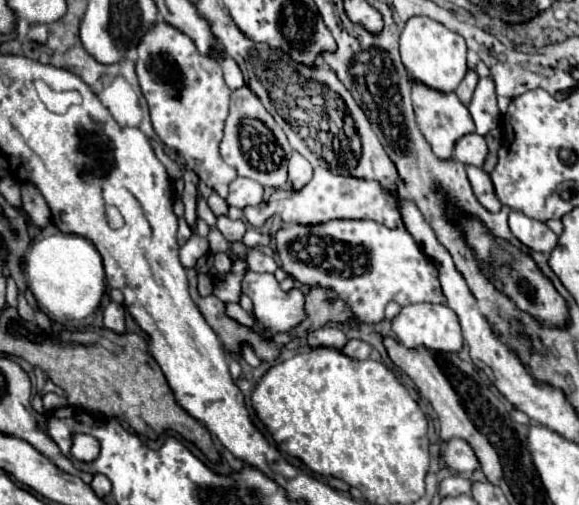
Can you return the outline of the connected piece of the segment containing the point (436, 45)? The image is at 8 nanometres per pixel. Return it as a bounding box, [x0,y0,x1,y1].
[400,17,468,91]

